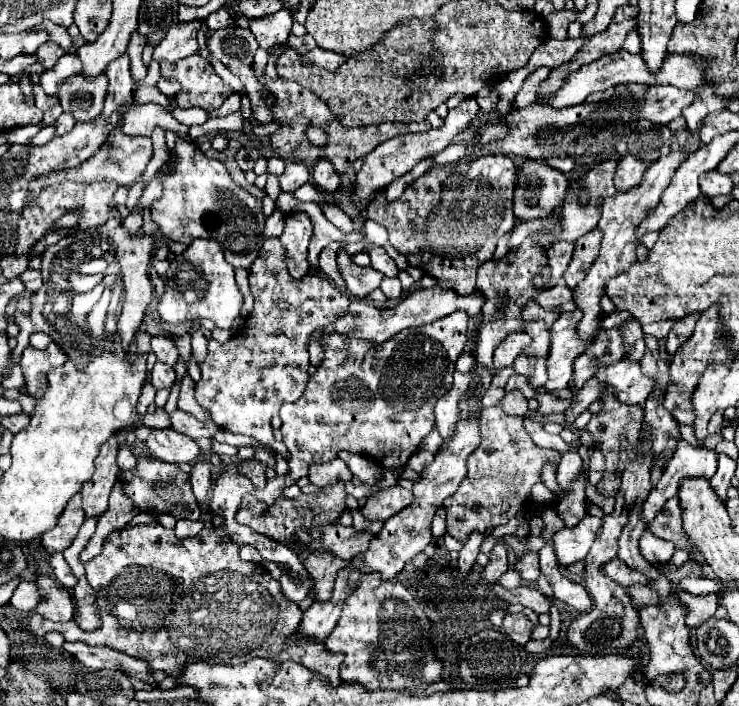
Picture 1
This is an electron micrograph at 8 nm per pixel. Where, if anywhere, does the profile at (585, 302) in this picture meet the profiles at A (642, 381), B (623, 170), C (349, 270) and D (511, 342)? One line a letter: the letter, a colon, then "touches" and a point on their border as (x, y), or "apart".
A: apart
B: touches (637, 185)
C: apart
D: apart

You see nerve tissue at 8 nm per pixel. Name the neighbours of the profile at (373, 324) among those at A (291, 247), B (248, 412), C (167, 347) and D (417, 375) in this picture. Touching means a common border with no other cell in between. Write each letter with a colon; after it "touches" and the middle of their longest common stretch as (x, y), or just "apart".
A: apart
B: touches (344, 314)
C: apart
D: touches (360, 338)

